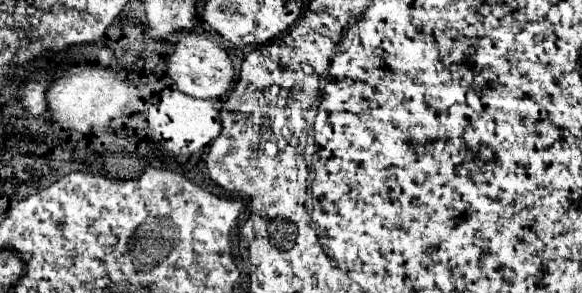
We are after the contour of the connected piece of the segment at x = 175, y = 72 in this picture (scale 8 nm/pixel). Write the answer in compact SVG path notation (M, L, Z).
M189 31L183 39L175 43L173 55L167 63L167 75L171 77L179 89L187 89L183 93L199 97L199 99L215 99L229 91L235 79L235 69L229 59L229 53L205 33Z

